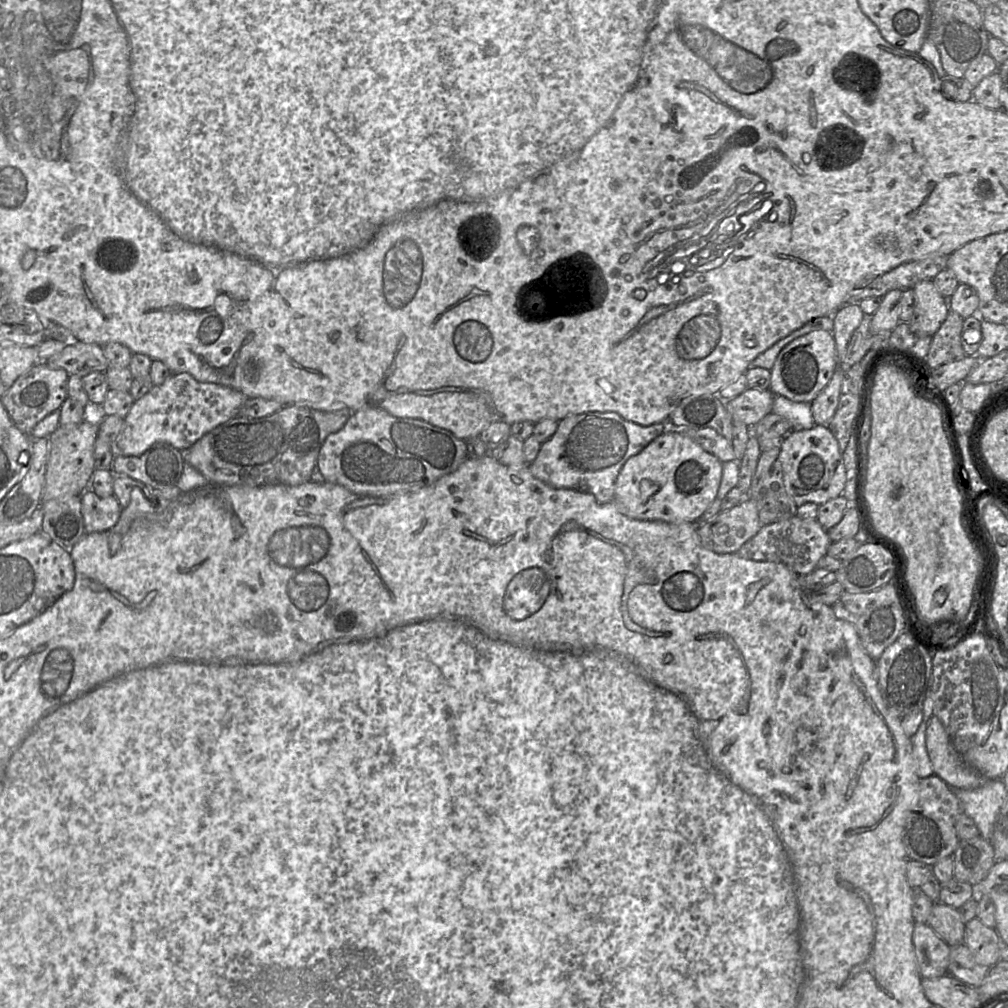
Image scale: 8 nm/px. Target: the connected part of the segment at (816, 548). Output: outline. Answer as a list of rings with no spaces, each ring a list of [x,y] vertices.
[[[795,515],[786,520],[764,525],[736,553],[751,560],[782,563],[797,575],[807,575],[813,572],[819,560],[827,555],[830,544],[828,531],[817,519],[802,519]]]

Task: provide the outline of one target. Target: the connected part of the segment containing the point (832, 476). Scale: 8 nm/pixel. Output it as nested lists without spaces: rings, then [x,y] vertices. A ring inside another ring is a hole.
[[[828,425],[790,431],[780,449],[784,486],[798,507],[808,502],[825,504],[843,493],[847,470],[839,443]]]

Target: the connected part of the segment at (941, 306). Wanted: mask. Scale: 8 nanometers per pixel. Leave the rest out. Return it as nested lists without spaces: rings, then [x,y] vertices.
[[[923,280],[914,287],[914,312],[911,331],[918,337],[933,336],[946,320],[949,307],[932,280]]]

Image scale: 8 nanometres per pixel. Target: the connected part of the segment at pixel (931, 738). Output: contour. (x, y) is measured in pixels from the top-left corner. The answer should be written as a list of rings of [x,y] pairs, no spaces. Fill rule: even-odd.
[[[936,716],[931,717],[926,729],[926,747],[934,774],[951,788],[972,790],[992,780],[987,779],[964,762]]]

